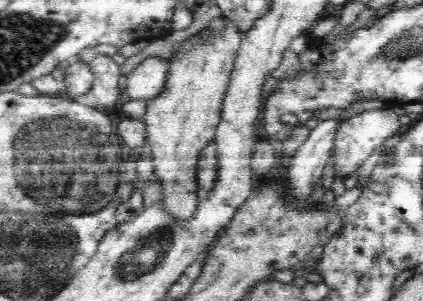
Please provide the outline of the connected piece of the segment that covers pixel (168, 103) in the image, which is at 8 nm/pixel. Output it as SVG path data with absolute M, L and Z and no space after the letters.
M221 16L218 21L209 23L201 32L188 38L179 45L179 51L170 61L170 69L166 73L164 81L165 89L159 97L151 99L148 103L147 113L143 117L146 126L146 140L153 150L154 172L159 178L163 194L166 199L166 207L172 216L182 217L187 220L196 211L197 163L201 157L201 151L205 145L214 142L216 128L219 126L223 109L224 96L227 95L227 87L234 68L236 55L243 41L244 34L241 28L232 20Z

